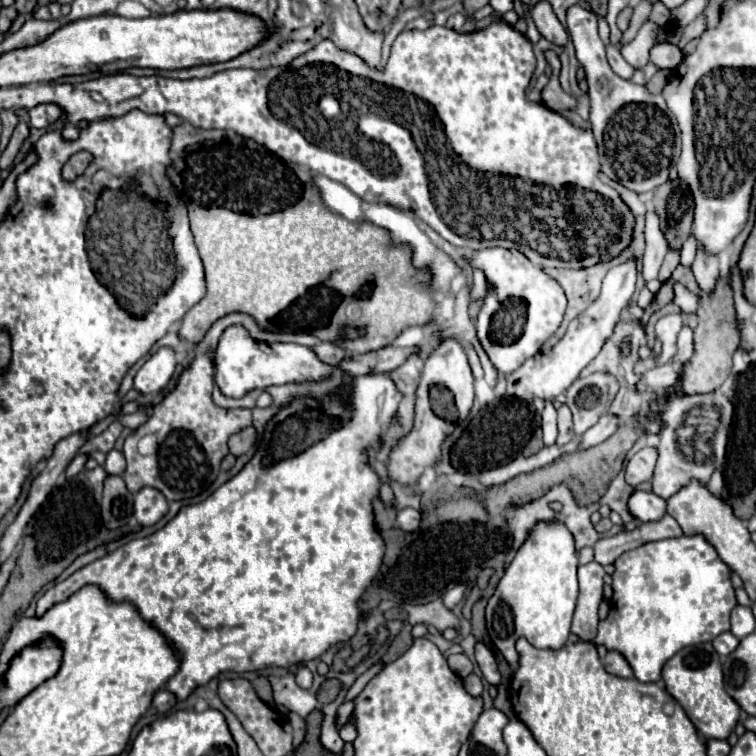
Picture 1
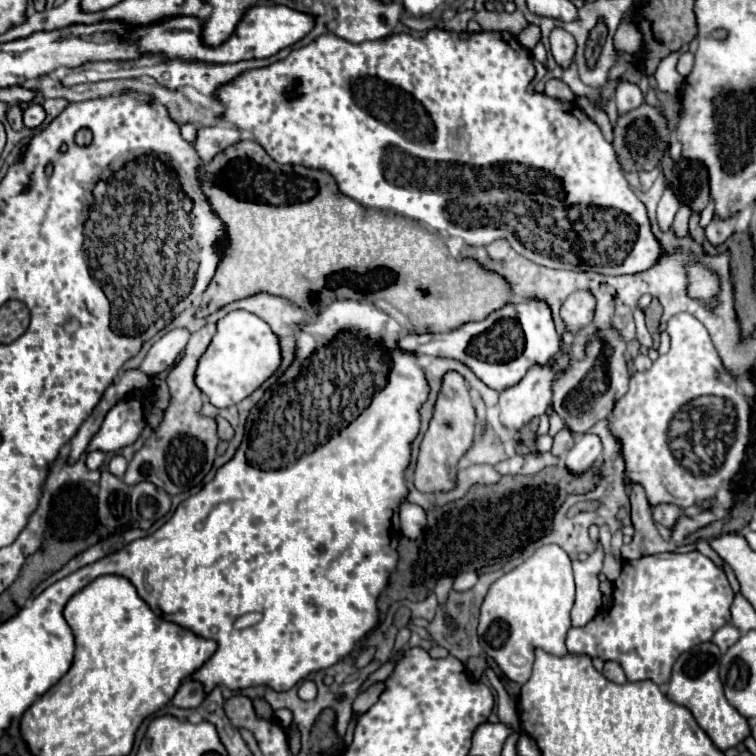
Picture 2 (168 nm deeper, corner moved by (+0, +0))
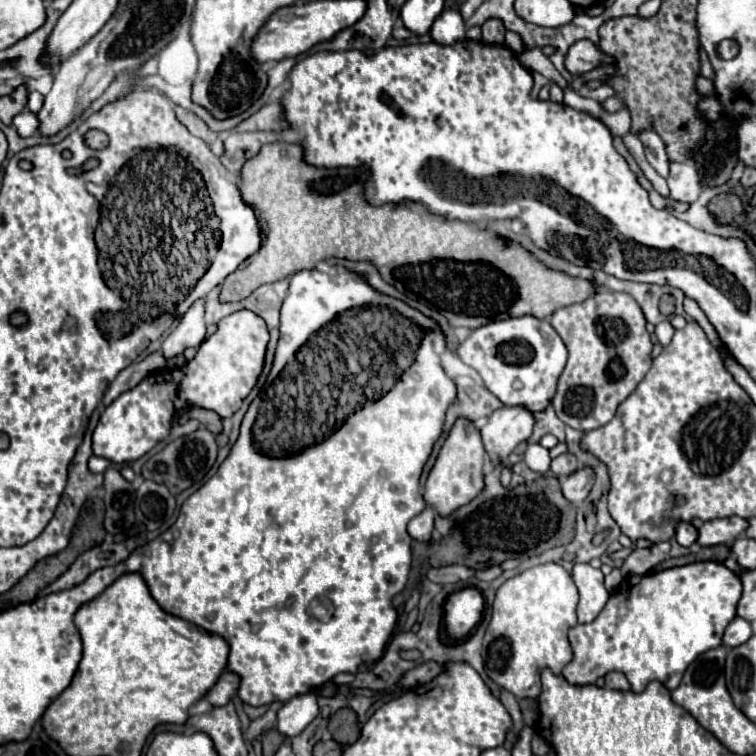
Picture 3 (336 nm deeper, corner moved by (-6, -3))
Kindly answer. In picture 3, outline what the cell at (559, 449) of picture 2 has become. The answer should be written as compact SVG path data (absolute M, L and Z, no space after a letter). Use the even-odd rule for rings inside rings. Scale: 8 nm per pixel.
M564 453L564 455L560 455L558 459L552 459L552 467L550 467L550 471L552 471L556 477L572 475L576 469L578 469L578 461L576 461L576 457L570 455L570 453Z

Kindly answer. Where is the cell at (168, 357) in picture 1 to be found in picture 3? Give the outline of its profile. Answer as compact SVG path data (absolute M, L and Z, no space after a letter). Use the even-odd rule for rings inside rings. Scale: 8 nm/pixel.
M204 297L194 301L192 307L182 315L178 327L164 339L162 353L166 359L184 353L188 347L198 347L206 337L206 323L204 323Z

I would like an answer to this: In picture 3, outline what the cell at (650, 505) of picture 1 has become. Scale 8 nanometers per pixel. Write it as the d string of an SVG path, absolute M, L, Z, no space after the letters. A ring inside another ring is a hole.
M680 523L676 529L676 541L682 547L692 547L698 539L698 529L692 523Z

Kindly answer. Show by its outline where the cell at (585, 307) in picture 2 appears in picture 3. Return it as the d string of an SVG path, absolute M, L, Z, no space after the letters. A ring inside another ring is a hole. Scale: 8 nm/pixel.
M600 291L582 303L558 309L550 325L568 349L568 363L552 399L558 419L578 431L606 425L652 365L652 341L642 309L626 293Z

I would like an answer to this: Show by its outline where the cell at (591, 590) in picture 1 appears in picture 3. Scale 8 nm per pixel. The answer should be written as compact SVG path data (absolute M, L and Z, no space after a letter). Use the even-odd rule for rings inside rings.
M576 563L572 579L580 591L578 601L578 623L590 623L604 609L610 593L604 587L604 575L590 563Z

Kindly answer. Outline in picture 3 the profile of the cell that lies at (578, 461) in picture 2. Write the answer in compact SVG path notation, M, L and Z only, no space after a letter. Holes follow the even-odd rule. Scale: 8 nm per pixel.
M580 467L576 473L568 477L560 477L560 485L562 485L562 495L572 505L580 505L588 497L594 485L594 473L588 467Z

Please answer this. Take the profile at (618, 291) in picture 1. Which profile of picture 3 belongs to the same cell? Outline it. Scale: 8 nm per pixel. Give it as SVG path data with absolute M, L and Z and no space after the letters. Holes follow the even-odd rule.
M500 407L488 423L480 429L484 449L490 457L492 467L500 467L502 461L516 449L518 443L532 435L534 415L524 407Z

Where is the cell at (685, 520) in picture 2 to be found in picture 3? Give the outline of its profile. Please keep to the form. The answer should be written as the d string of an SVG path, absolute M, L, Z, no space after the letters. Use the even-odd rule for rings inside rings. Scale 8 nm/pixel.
M726 517L726 519L712 519L700 527L698 545L712 547L712 545L730 545L734 539L744 537L748 529L748 521L742 517Z

